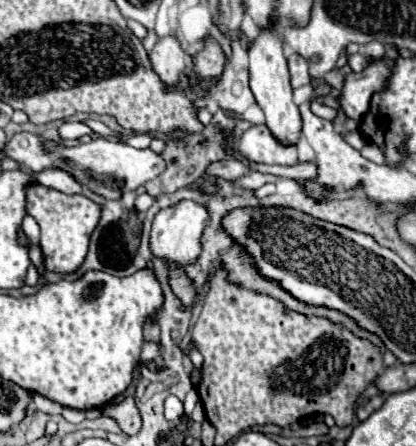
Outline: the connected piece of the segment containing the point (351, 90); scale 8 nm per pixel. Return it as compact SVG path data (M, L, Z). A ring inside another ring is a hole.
M379 59L369 63L361 73L351 73L345 77L345 87L341 93L341 107L347 117L361 121L367 113L371 97L387 89L389 79L393 75L395 63L391 59Z

